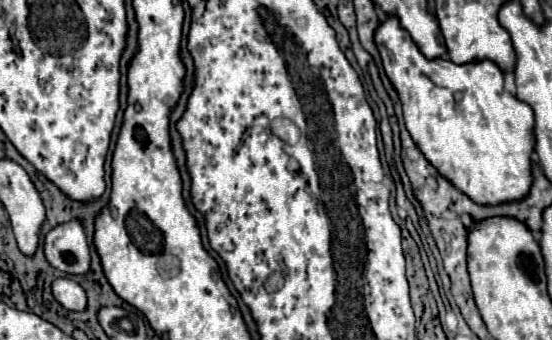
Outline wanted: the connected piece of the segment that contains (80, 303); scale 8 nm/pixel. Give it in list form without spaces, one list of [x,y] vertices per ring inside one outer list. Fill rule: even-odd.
[[[55,279],[51,291],[53,297],[69,311],[83,311],[87,307],[85,291],[71,279]]]

